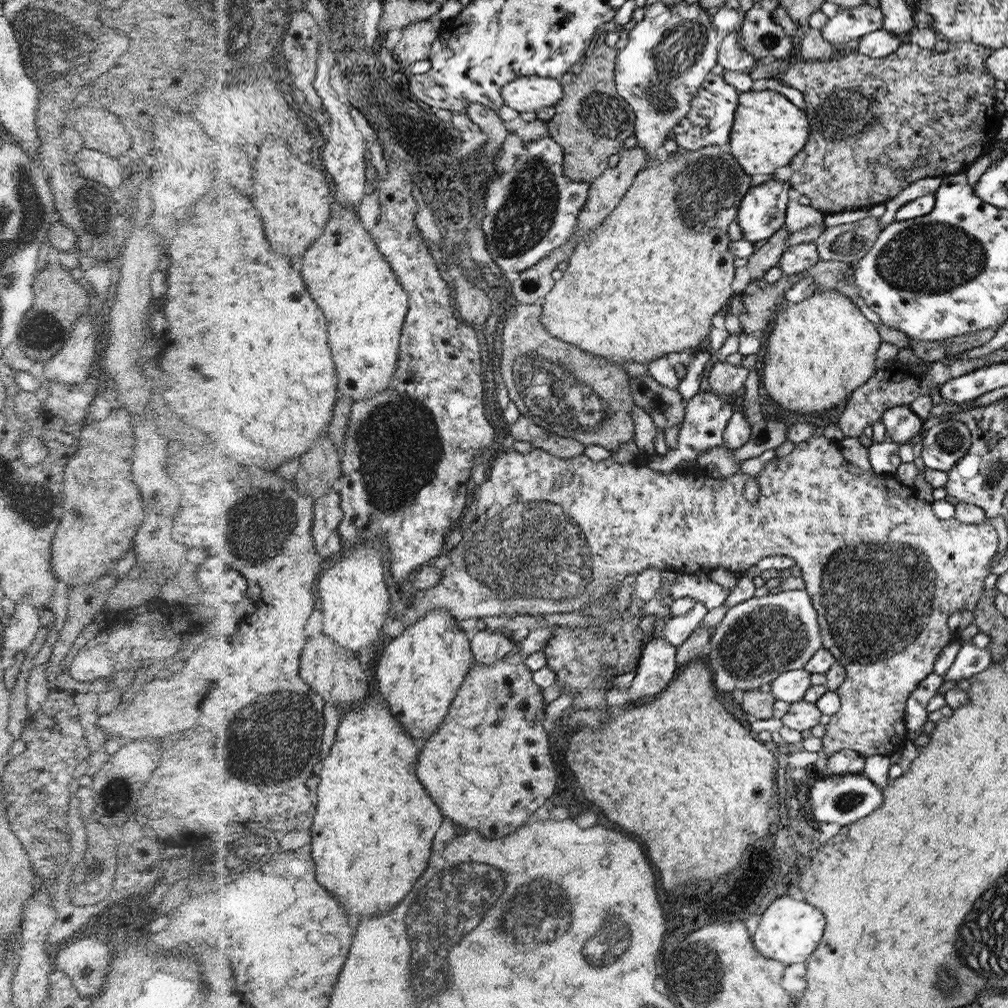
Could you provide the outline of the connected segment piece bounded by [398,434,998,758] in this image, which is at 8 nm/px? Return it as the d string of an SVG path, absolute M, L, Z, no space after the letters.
M818 434L814 438L810 437L807 441L796 444L790 454L784 457L776 456L770 462L766 462L766 466L758 472L756 477L760 484L760 497L756 504L751 504L750 500L744 498L744 487L749 477L742 472L725 479L706 478L706 486L704 486L704 478L700 476L696 480L694 476L698 476L698 474L694 474L694 472L688 476L688 472L680 472L680 470L667 473L652 469L646 464L642 464L642 466L636 466L632 463L620 464L612 456L604 460L594 461L584 454L569 459L558 458L536 448L525 454L515 449L505 451L502 456L494 461L490 474L486 476L486 483L491 487L494 503L486 510L486 514L482 512L482 518L476 522L478 526L474 524L470 530L466 530L462 546L457 546L449 555L451 563L444 570L442 582L438 586L429 588L423 597L406 602L406 605L399 611L398 617L407 626L410 626L419 622L423 616L428 615L434 609L448 608L454 613L455 618L460 621L468 618L490 618L490 616L500 618L502 626L498 626L498 628L503 630L504 623L509 618L500 616L573 614L576 610L580 611L582 608L588 608L596 600L616 592L618 584L622 586L624 578L628 578L633 573L638 576L650 566L654 566L656 570L671 569L682 574L692 574L698 571L709 574L717 568L728 569L740 574L757 565L764 558L770 556L790 557L801 568L801 577L805 582L806 592L812 592L811 599L816 600L816 608L820 608L819 626L820 629L824 628L823 649L830 651L836 661L846 669L845 680L836 690L840 697L840 710L831 716L830 722L826 726L826 733L821 738L822 751L828 756L834 754L834 752L840 752L840 750L851 750L863 757L881 754L888 758L890 754L894 754L900 748L900 744L906 738L904 708L906 708L908 696L912 694L912 690L918 688L918 684L926 676L934 672L936 658L940 656L944 646L948 646L954 640L954 634L948 627L950 614L964 612L964 610L973 612L978 604L978 599L982 596L984 580L990 576L990 570L986 566L992 566L994 556L998 552L998 534L996 534L994 526L990 526L988 520L982 524L963 524L956 518L950 518L950 520L936 518L930 504L926 504L920 498L914 498L909 486L898 490L900 484L896 482L894 476L868 474L866 470L862 470L859 475L848 474L848 462L844 460L845 456L843 452L840 452L840 447L838 442L834 444L828 438L824 438L822 434Z

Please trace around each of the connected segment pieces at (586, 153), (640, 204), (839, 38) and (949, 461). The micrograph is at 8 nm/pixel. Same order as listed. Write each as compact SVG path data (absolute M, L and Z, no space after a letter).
M600 46L600 50L587 54L572 80L562 83L563 98L555 104L555 115L547 121L549 136L564 149L563 170L573 181L591 183L598 179L608 168L608 156L618 154L624 140L634 132L635 112L624 97L616 94L612 82L616 51L606 52Z
M704 146L697 150L684 150L678 148L676 152L668 156L665 162L652 163L643 168L635 176L631 188L620 199L618 206L610 215L604 219L600 226L592 229L582 237L582 240L575 246L572 256L569 258L568 268L563 272L563 277L555 281L555 286L544 298L543 314L540 316L540 324L548 328L548 332L558 339L576 345L592 355L598 355L614 362L614 364L626 364L632 360L642 364L648 364L658 357L666 357L670 353L686 348L696 348L700 343L705 342L704 338L710 332L712 316L722 310L722 306L732 296L732 280L734 280L734 253L731 250L731 240L728 234L730 222L737 220L740 204L744 195L749 191L752 184L752 177L744 171L742 165L736 160L727 147Z
M870 4L842 9L838 13L821 28L822 37L829 43L854 45L870 32L880 31L885 20L882 9Z
M954 420L934 425L923 440L921 457L925 466L942 472L948 472L972 444L970 429Z

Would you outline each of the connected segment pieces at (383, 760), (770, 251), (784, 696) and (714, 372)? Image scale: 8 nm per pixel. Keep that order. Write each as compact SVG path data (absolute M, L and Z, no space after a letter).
M369 697L365 704L348 709L342 716L335 745L330 755L323 759L318 814L312 823L318 881L344 900L340 903L350 908L348 913L361 919L388 914L414 890L416 882L428 870L434 840L444 824L442 808L418 778L420 748L390 710L387 702Z
M786 226L780 228L778 232L766 240L760 249L750 255L748 265L746 265L748 272L750 272L750 281L762 279L772 266L778 264L780 257L787 249L786 239L788 239L788 235L790 232Z
M798 669L784 672L767 688L772 691L776 700L793 703L803 699L806 691L812 685L811 673L806 669Z
M718 362L708 369L711 392L733 403L741 402L744 382L748 376L749 368L742 365L733 366L726 362Z

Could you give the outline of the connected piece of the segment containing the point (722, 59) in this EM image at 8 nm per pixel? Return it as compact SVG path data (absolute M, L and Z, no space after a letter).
M734 31L722 39L719 48L719 63L724 72L748 73L754 68L757 59L752 54L747 54L741 46L741 32Z

